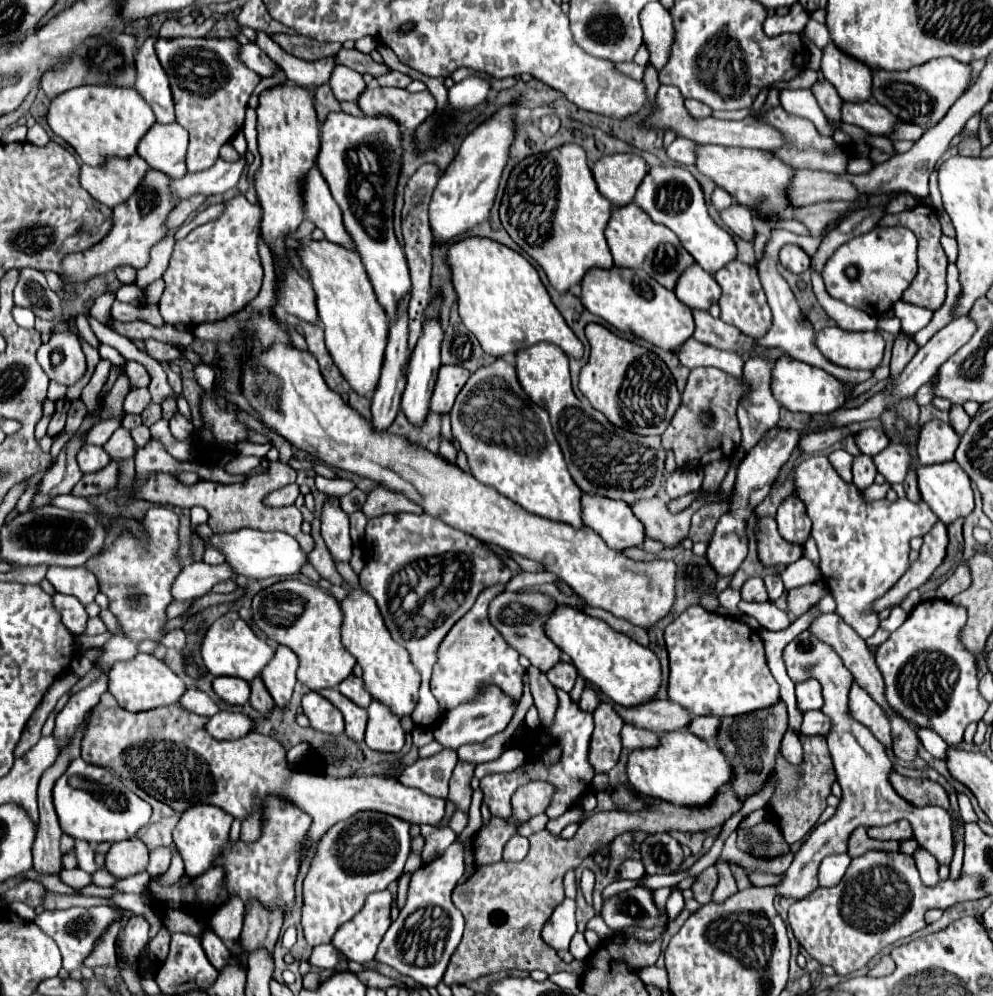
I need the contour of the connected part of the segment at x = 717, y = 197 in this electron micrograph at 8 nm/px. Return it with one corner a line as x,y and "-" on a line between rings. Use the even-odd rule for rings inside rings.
714,188
714,192
712,192
712,204
714,204
714,208
718,210
722,210
722,208
726,208
726,206
730,206
732,204
732,196
728,194
728,192
722,192
722,188

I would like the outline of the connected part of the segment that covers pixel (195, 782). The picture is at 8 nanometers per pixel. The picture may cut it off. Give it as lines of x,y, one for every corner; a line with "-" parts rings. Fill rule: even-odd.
110,692
102,694
102,700
93,708
88,726
84,731
84,742
96,742
96,766
110,768
124,778
124,783
129,780
138,782
140,788
144,788
150,796
154,796
160,802
166,802
178,812
184,812
190,806
196,804
212,804
222,808
224,812
232,814
240,822
244,822
252,810
254,800
260,800
260,814
264,814
264,802
268,796
274,796
278,800
286,800
294,806
298,806
302,812
306,812
312,818
312,826
304,836
302,848
300,848
300,860
308,858
308,852
312,850
312,844
322,838
322,834
336,822
350,818
352,814
360,810
376,810
384,814
398,816
410,824
438,824
444,818
444,800
424,794
418,788
410,788
400,784
394,778
384,776
350,776
350,778
332,778
328,774
308,774
308,772
294,772
288,766
286,750
284,746
270,738
262,736
258,732
250,732
238,740
214,740
204,730
206,718
186,712
180,704
154,708
146,712
128,712
118,706
114,696

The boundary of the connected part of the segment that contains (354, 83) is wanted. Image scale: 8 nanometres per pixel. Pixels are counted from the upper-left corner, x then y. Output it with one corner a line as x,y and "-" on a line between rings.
342,64
334,66
328,84
338,100
358,100
358,96
366,88
362,74
354,72
352,68
346,68

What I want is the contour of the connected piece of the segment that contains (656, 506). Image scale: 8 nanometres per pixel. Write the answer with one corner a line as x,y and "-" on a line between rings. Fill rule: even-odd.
650,498
650,500
638,500
632,506
636,518
644,524
646,536
652,540
662,542
666,548
680,546
680,542
688,536
690,530
690,518
696,512
692,504
680,512
670,514
666,508
666,502
662,498

